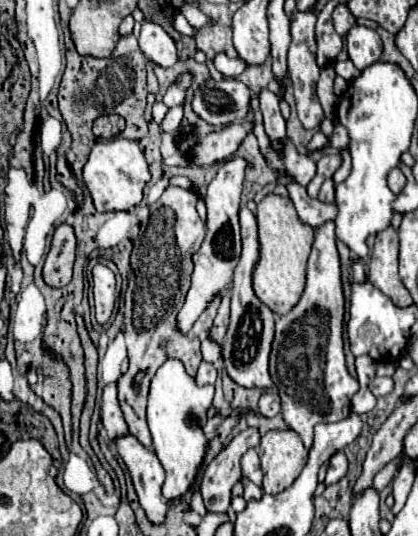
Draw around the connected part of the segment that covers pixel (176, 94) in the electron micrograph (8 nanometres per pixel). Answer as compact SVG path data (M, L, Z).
M183 75L179 83L175 83L175 85L171 85L171 87L167 89L167 93L165 93L165 97L163 97L163 103L165 103L167 107L177 107L177 105L181 105L181 103L183 103L183 97L185 97L183 91L185 91L187 83L189 83L189 75Z

